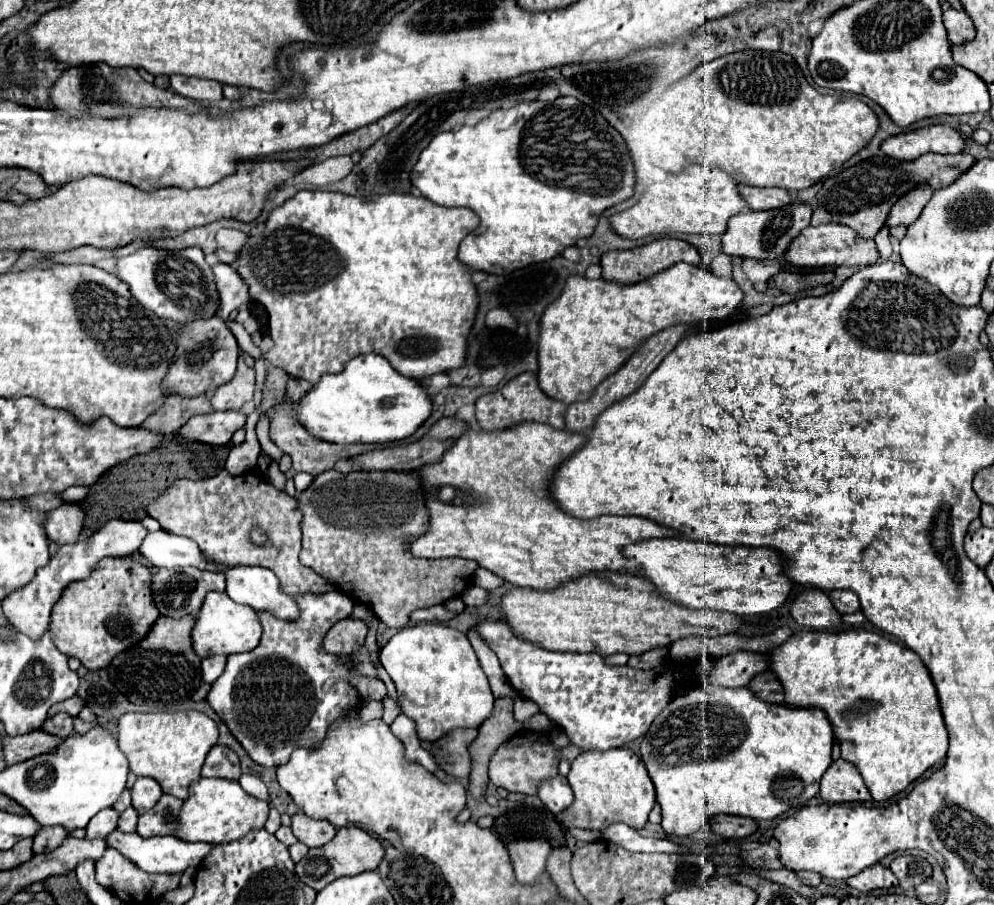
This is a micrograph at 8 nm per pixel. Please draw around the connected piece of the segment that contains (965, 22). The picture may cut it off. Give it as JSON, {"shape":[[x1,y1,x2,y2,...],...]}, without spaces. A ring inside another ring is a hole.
{"shape":[[955,9,943,11,943,25,947,29,949,41,955,43,955,45,967,43,967,41,971,41,975,37,973,21,967,17,965,11,955,11]]}

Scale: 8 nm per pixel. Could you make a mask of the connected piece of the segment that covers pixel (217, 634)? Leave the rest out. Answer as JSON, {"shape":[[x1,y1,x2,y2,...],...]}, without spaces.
{"shape":[[209,593,201,605,199,615,195,617,195,627,191,631,193,651,205,659,213,655,231,655,245,653,259,645,261,639,261,623,257,621,257,611,247,605,237,605,227,593]]}

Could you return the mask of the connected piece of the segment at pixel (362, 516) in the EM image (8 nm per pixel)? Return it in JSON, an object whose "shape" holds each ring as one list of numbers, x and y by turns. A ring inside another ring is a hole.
{"shape":[[335,469,325,471,315,477,315,481,297,495,299,509,303,511,303,549,299,561,305,567,315,569,319,575,329,579,339,587,341,593,349,595,353,601,367,605,375,611,377,619,389,627,405,627,409,615,415,609,441,605,461,593,473,583,473,573,479,567,475,561,467,559,417,559,411,555,411,537,413,541,427,533,429,515,425,503,425,491,417,471,397,473,397,471,357,471,357,473,339,473]]}

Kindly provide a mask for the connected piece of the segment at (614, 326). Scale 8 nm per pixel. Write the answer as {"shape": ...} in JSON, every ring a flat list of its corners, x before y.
{"shape":[[677,263,635,285,569,277,565,293,545,309,541,319,539,387,547,397,567,405,587,401,595,387,617,373,619,365,637,351,635,347,651,335,671,325,725,319,741,299,743,291,733,279,717,277,689,263]]}

